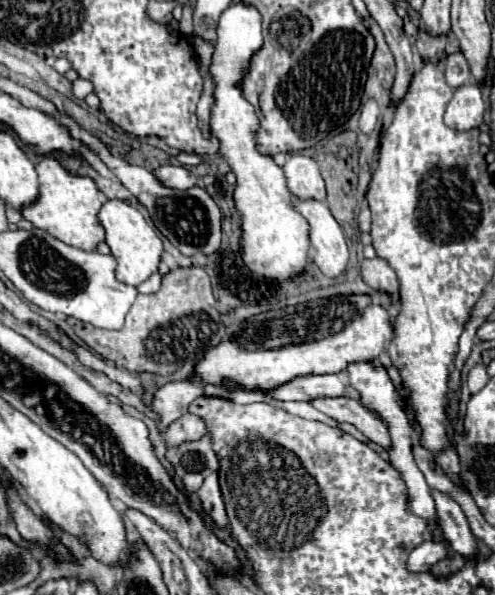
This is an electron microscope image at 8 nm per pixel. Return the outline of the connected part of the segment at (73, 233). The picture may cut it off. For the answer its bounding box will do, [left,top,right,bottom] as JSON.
[21,155,105,251]

